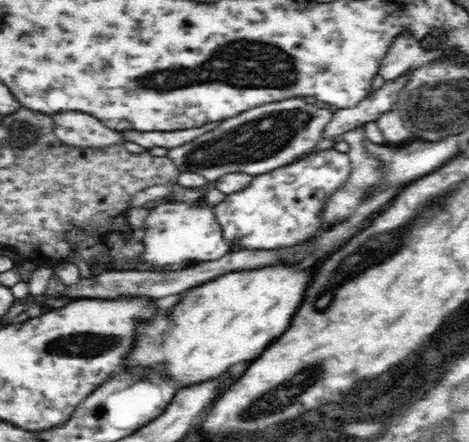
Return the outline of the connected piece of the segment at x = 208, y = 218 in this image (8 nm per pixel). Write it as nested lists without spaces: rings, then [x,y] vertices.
[[[198,201],[158,204],[150,210],[143,222],[142,229],[145,241],[144,259],[148,264],[182,264],[193,261],[194,264],[221,259],[231,249],[222,238],[218,222],[215,222],[214,207],[201,206]]]

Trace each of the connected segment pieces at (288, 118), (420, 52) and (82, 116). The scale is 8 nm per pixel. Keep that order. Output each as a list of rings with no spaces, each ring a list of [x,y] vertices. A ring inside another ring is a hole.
[[[300,97],[270,103],[222,121],[216,128],[198,136],[192,142],[168,149],[165,156],[173,160],[180,173],[195,172],[204,176],[207,181],[216,181],[216,178],[231,172],[244,172],[252,176],[262,175],[280,166],[292,164],[302,154],[312,153],[314,146],[322,140],[322,130],[325,131],[325,126],[332,120],[333,114],[332,109],[316,108],[312,104],[306,104]]]
[[[403,31],[394,38],[386,56],[380,60],[379,75],[386,81],[396,80],[406,73],[417,72],[418,68],[436,60],[436,50],[422,49],[412,31]]]
[[[80,111],[53,114],[53,131],[58,140],[74,148],[100,148],[122,144],[123,134],[108,128],[100,119]]]

